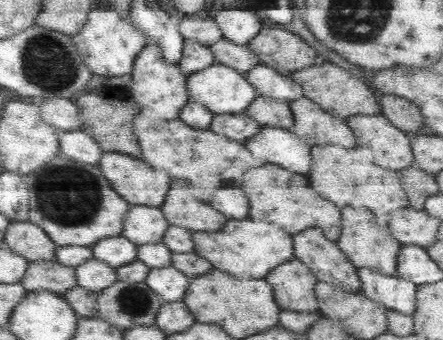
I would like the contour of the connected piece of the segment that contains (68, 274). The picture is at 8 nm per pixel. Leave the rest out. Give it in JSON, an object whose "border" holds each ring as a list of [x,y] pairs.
{"border":[[[56,260],[30,261],[20,283],[28,292],[51,291],[62,294],[78,285],[76,267],[65,266]]]}

